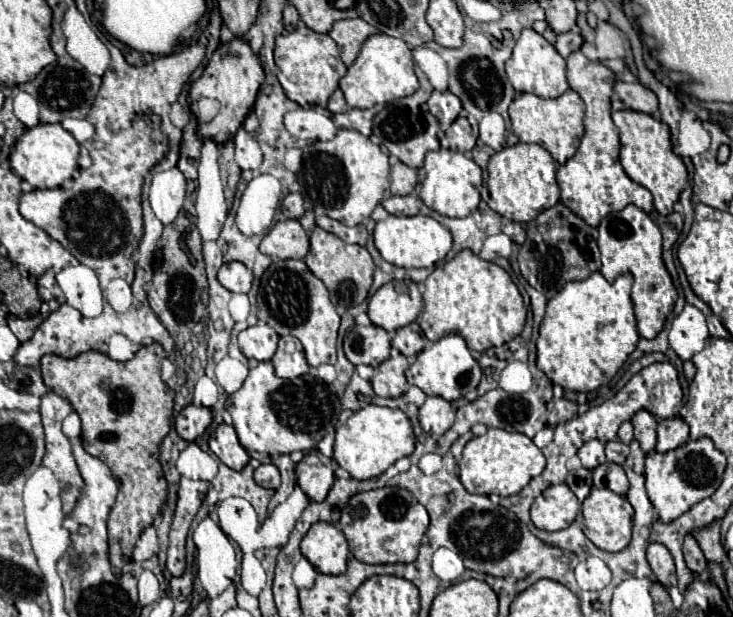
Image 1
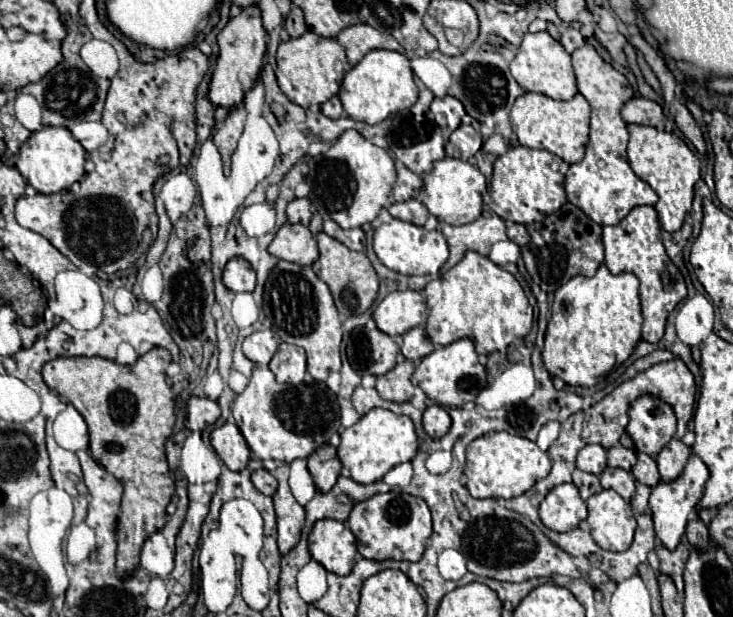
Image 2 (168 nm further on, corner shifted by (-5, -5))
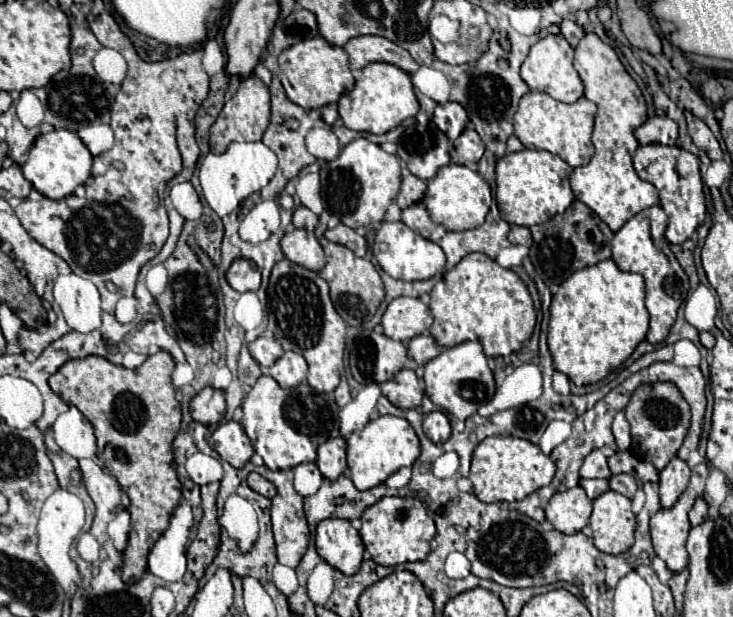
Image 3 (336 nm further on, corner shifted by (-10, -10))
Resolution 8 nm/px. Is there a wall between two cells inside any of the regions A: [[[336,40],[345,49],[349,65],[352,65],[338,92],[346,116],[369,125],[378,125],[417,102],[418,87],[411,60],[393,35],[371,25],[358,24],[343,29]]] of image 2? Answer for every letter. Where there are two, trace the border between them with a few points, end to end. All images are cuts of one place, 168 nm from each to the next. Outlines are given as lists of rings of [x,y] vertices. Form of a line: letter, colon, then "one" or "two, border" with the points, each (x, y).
A: two, border (403, 53), (397, 50), (375, 48), (369, 50), (352, 66)

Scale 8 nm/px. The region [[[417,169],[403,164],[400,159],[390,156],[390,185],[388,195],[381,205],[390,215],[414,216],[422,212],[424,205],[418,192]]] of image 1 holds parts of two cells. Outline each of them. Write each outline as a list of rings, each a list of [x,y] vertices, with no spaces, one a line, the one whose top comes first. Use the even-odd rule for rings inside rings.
[[[390,156],[390,185],[388,194],[406,196],[418,192],[417,169],[403,164],[400,159]]]
[[[417,193],[406,196],[388,194],[381,205],[390,215],[394,216],[414,216],[422,212],[424,205]]]

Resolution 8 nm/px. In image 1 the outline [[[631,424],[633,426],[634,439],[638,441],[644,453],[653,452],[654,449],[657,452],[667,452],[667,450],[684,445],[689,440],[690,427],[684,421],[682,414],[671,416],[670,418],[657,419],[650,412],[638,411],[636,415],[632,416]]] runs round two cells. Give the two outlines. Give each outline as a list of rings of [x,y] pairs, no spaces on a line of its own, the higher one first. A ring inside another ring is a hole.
[[[638,411],[631,418],[634,439],[638,441],[644,453],[653,452],[655,449],[658,422],[659,419],[647,411]]]
[[[682,414],[670,418],[659,419],[657,425],[657,452],[667,452],[673,448],[684,445],[689,440],[688,423],[684,421]]]

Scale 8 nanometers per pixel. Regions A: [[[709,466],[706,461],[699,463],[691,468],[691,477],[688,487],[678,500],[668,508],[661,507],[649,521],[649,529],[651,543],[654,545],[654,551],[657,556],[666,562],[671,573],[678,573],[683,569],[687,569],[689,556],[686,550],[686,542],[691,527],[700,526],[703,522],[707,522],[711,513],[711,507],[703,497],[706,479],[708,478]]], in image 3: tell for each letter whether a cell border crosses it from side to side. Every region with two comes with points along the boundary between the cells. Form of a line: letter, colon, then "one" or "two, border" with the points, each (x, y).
A: two, border (702, 497), (698, 497), (689, 510), (688, 521), (691, 526)

